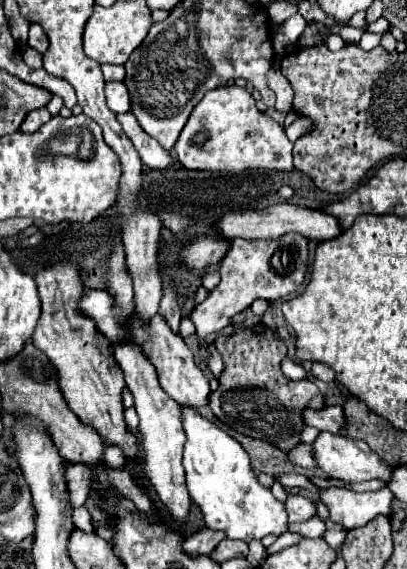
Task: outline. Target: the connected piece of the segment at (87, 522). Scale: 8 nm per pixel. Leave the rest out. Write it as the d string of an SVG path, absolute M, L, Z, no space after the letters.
M85 506L73 509L72 520L76 528L86 533L93 533L95 531L91 516Z

